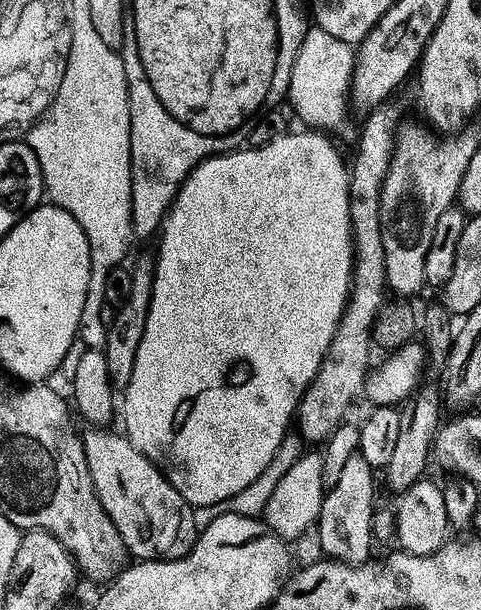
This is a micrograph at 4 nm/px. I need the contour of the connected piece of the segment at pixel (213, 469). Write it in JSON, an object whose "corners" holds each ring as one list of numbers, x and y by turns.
{"corners":[[298,128,295,134,291,132,279,133,270,141,263,142,262,145,255,145,250,150,247,148,239,148,231,150,225,154,212,154,205,158,203,162,198,163,182,185,178,188,178,195,174,201,170,203,170,209,167,210,165,217,162,220,160,233,158,238,158,256,154,263,154,283,152,284,152,292,150,293,150,307,146,313,146,323,144,324,144,336,140,340,140,348,136,348,136,364,132,364,132,376,128,380,128,384,124,388,123,396,120,398,120,422,124,427,124,433,128,441,130,441,138,451,144,456,148,456,148,460,152,460,152,464,156,464,169,482,176,488,176,492,180,492,180,496,184,496,184,500,190,503,191,506,197,508,199,506,211,506,212,504,220,504,224,500,228,500,232,496,236,496,236,492,244,492,244,488,248,488,248,484,252,484,256,480,256,476,260,476,260,472,264,472,264,468,268,468,268,464,272,460,272,456,276,456,276,452,280,448,280,444,288,437,289,428,292,426,292,419,295,417,298,401,302,399,302,394,308,388,308,384,316,376,316,372,320,368,320,364,324,360,324,356,328,352,328,344,332,344,332,336,338,327,338,321,343,312,346,311,346,297,350,294,350,274,354,271,354,237,350,234,350,180,348,177,348,162,342,159,340,151,334,147,333,137,327,136,325,133,319,132,314,128]]}

